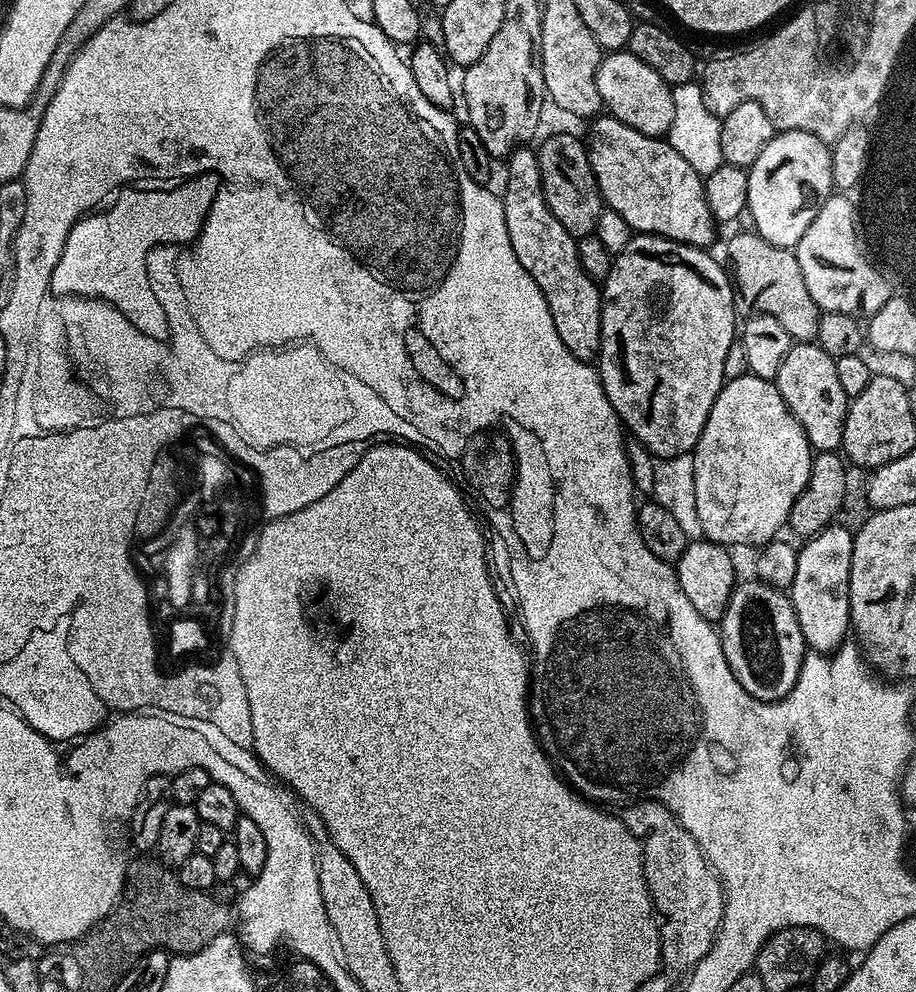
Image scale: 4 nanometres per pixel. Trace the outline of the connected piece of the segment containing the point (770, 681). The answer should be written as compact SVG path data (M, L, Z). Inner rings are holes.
M759 578L741 579L732 589L732 597L724 611L724 617L718 621L720 645L726 654L726 662L742 682L742 690L754 698L773 704L782 699L798 682L798 674L802 670L802 662L806 655L806 645L802 638L802 626L798 626L798 618L794 614L791 595L787 591L775 588Z

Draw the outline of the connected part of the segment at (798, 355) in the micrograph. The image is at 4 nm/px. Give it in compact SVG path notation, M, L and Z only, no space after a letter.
M815 342L793 343L786 358L782 358L782 366L778 366L778 374L774 383L778 394L782 394L782 402L786 402L790 414L794 414L794 418L798 418L798 422L808 439L808 445L812 449L816 452L835 452L843 445L850 397L838 383L838 370L833 356L826 354L826 350L822 350Z

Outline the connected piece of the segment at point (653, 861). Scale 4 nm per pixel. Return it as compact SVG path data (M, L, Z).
M640 798L631 806L621 807L618 815L629 826L641 824L644 828L652 828L648 832L648 837L643 837L642 840L644 881L648 884L648 892L652 895L655 911L662 917L660 924L662 964L665 969L669 968L672 972L687 973L703 956L708 955L716 940L716 931L720 928L724 913L724 888L712 867L708 865L708 859L702 854L698 842L690 838L688 831L676 821L674 814L666 806L651 798Z

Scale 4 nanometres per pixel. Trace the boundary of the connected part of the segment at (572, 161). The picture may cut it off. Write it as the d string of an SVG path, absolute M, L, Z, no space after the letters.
M556 132L538 144L538 155L542 190L554 218L558 218L558 222L562 222L574 237L593 235L602 211L602 197L585 141L568 132Z

